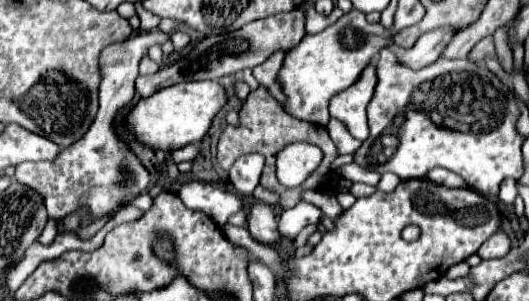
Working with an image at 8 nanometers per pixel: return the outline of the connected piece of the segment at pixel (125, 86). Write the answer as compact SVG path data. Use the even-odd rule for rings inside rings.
M140 32L124 42L110 44L100 54L100 110L90 130L72 146L62 148L52 162L22 162L16 166L16 180L24 186L38 190L44 196L48 216L62 220L78 206L88 206L94 218L116 208L120 202L130 200L146 192L150 174L138 162L138 158L124 148L124 142L114 132L114 120L118 112L130 108L134 98L134 80L138 76L138 62L152 44L164 44L170 36L164 32Z

